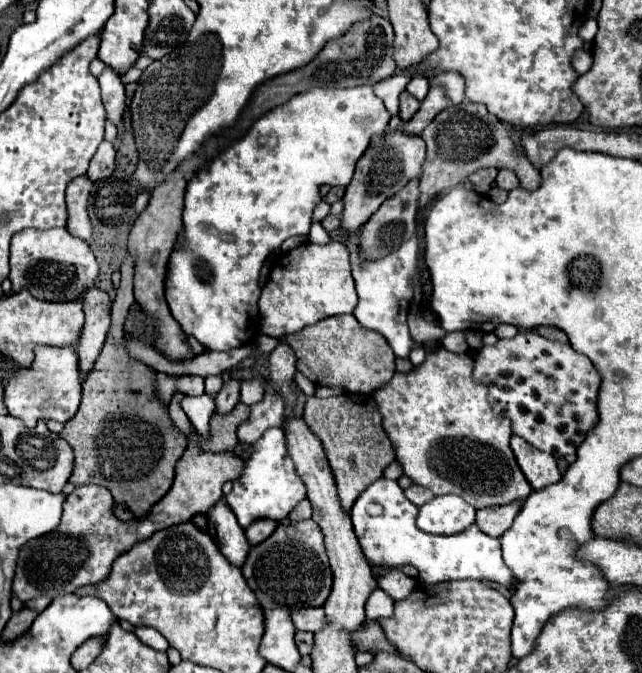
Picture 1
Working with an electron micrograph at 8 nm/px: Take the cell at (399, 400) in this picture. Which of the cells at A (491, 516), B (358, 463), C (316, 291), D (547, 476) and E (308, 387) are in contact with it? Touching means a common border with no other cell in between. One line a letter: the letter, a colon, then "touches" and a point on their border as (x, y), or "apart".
A: touches (499, 505)
B: touches (383, 427)
C: apart
D: touches (518, 465)
E: apart

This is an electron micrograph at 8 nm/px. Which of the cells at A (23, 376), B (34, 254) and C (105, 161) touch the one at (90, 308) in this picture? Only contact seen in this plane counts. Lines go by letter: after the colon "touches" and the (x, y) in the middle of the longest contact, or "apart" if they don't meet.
A: touches (78, 363)
B: touches (85, 290)
C: apart

